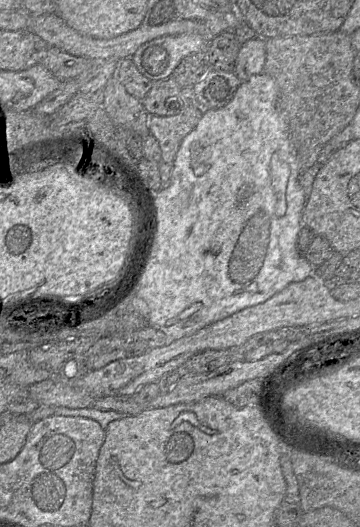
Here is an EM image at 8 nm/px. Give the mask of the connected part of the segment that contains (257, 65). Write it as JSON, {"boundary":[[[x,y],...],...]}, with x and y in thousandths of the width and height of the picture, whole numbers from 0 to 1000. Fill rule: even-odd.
{"boundary":[[[711,68],[669,83],[653,125],[653,140],[669,156],[733,135],[739,118],[736,74]]]}

